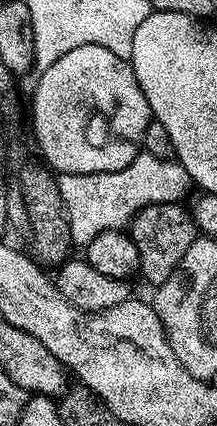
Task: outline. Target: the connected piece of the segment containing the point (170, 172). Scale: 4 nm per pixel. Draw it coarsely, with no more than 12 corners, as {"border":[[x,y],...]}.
{"border":[[175,157],[59,179],[80,248],[194,186]]}

